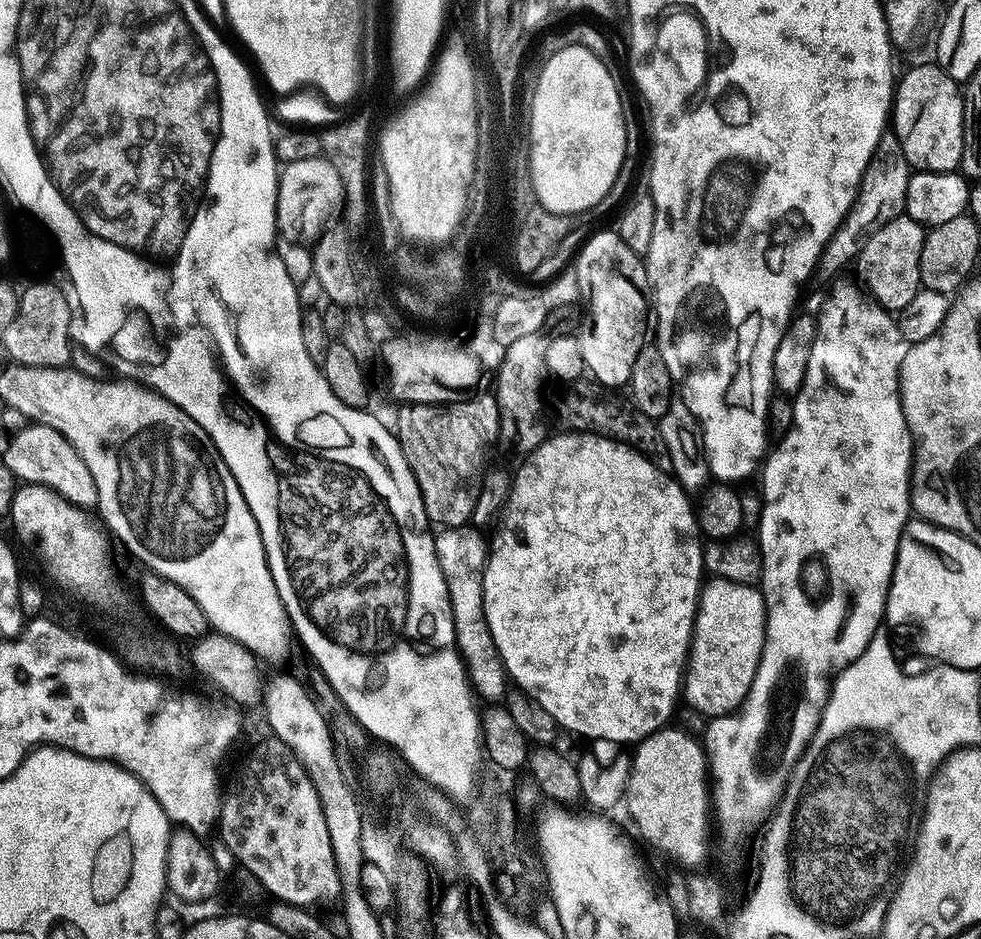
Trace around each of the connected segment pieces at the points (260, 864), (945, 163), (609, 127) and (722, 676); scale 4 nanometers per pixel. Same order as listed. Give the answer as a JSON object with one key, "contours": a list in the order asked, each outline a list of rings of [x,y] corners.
{"contours":[[[[268,738],[261,744],[256,744],[244,756],[244,761],[236,768],[236,773],[232,776],[232,781],[227,781],[226,787],[222,792],[220,801],[220,819],[218,821],[218,832],[220,828],[220,840],[228,847],[228,852],[241,864],[247,875],[254,877],[260,883],[261,889],[265,893],[269,892],[272,898],[277,901],[284,901],[290,904],[301,906],[313,906],[319,900],[334,901],[340,896],[338,870],[335,868],[334,852],[331,849],[330,833],[326,828],[326,819],[322,814],[322,806],[319,805],[318,793],[314,790],[314,783],[307,776],[307,770],[303,768],[302,763],[294,756],[286,743],[275,738]]],[[[935,62],[916,64],[894,88],[890,128],[906,154],[909,169],[954,172],[964,153],[964,92],[961,85]]],[[[574,45],[568,48],[568,52],[559,51],[555,55],[556,60],[549,60],[540,70],[540,76],[537,78],[537,89],[534,90],[534,100],[532,104],[532,113],[534,114],[534,159],[531,168],[533,176],[533,190],[537,194],[539,207],[545,208],[547,212],[556,212],[560,216],[571,216],[588,212],[595,209],[607,198],[608,192],[615,184],[618,178],[619,168],[623,164],[624,151],[626,150],[627,130],[624,125],[624,114],[622,106],[622,96],[616,89],[616,80],[612,77],[612,72],[607,67],[605,61],[600,60],[590,50],[584,49],[582,45]]],[[[709,579],[701,587],[700,601],[696,603],[696,621],[692,627],[692,642],[688,646],[688,659],[682,681],[682,700],[704,718],[727,716],[736,711],[746,698],[762,658],[762,646],[766,634],[766,614],[764,595],[759,587],[750,584],[739,584],[729,580]]]]}

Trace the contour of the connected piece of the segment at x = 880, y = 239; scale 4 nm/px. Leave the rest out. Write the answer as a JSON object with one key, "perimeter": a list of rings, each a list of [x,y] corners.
{"perimeter":[[[906,214],[899,216],[875,232],[854,261],[854,268],[860,271],[859,279],[863,287],[893,314],[899,314],[906,306],[910,306],[910,302],[914,302],[914,294],[921,290],[920,263],[925,235],[925,225]]]}

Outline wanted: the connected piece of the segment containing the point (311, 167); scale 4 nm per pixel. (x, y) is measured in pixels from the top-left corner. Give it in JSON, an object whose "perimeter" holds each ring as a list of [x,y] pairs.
{"perimeter":[[[317,158],[284,164],[278,176],[276,189],[276,226],[281,233],[296,240],[315,241],[328,227],[328,219],[341,211],[344,187],[338,178],[338,170],[329,160]]]}

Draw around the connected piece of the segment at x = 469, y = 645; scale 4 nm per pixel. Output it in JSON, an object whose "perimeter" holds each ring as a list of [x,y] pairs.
{"perimeter":[[[476,526],[440,528],[435,533],[436,557],[442,570],[442,578],[446,578],[446,590],[450,594],[456,649],[460,652],[475,695],[481,701],[484,699],[484,702],[500,702],[506,696],[506,673],[502,658],[498,654],[498,646],[494,646],[494,638],[486,622],[484,567],[488,565],[490,544],[480,532],[483,531]]]}

